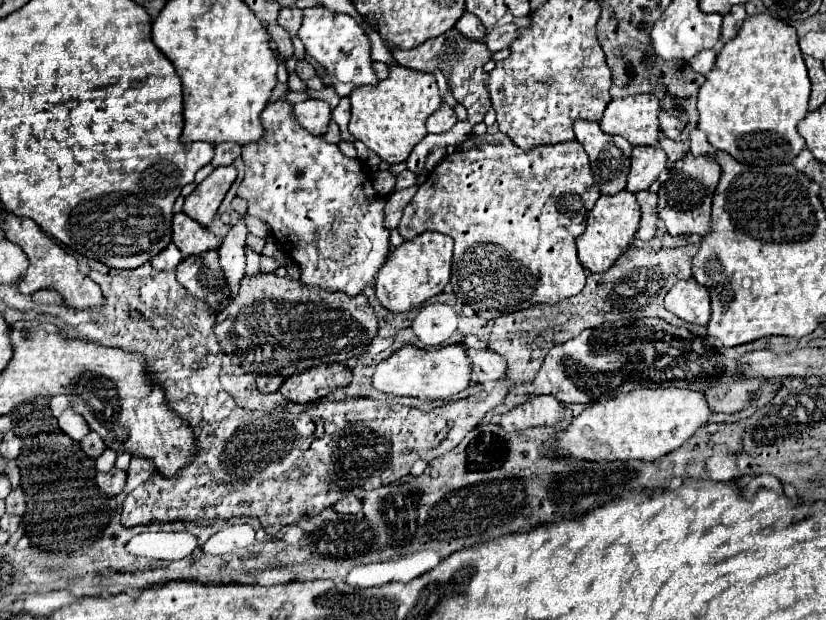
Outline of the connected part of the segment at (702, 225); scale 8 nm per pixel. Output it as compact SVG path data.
M686 152L668 172L668 180L660 184L658 190L658 216L664 220L666 230L672 236L696 234L704 236L710 228L710 206L714 198L714 190L720 180L720 164L712 156L692 156Z

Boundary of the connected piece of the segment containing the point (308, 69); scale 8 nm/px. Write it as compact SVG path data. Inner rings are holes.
M298 60L298 64L296 64L296 74L306 82L306 80L310 80L312 76L316 76L316 70L314 70L314 66L312 66L308 60Z

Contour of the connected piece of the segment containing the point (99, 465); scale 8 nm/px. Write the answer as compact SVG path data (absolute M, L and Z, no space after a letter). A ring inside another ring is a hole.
M104 450L104 454L96 460L96 470L106 472L106 470L110 470L110 466L114 466L114 462L116 462L114 450Z

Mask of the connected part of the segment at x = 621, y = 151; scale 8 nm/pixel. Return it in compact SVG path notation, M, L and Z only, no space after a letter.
M574 120L576 140L590 156L594 180L602 194L618 194L626 188L626 176L630 168L630 142L622 136L604 134L598 122Z

